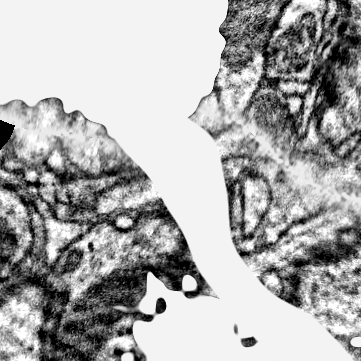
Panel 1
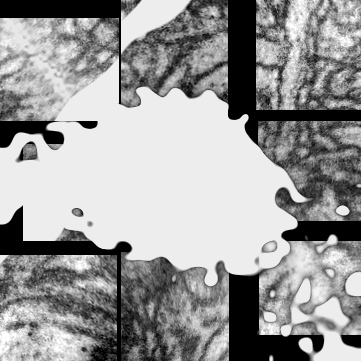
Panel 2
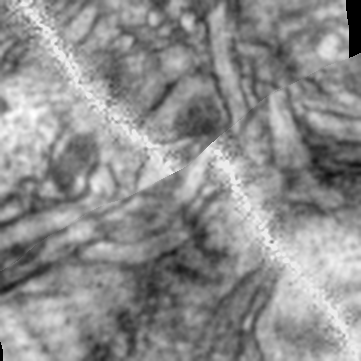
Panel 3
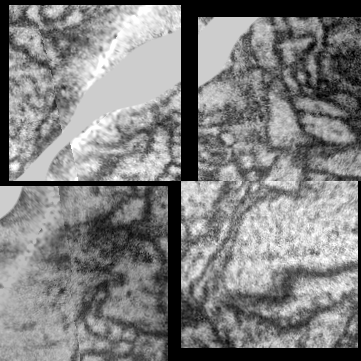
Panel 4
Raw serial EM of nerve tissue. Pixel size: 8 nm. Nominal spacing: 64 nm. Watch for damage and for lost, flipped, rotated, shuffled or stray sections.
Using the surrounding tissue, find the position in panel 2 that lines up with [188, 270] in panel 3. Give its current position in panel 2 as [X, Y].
[183, 318]

